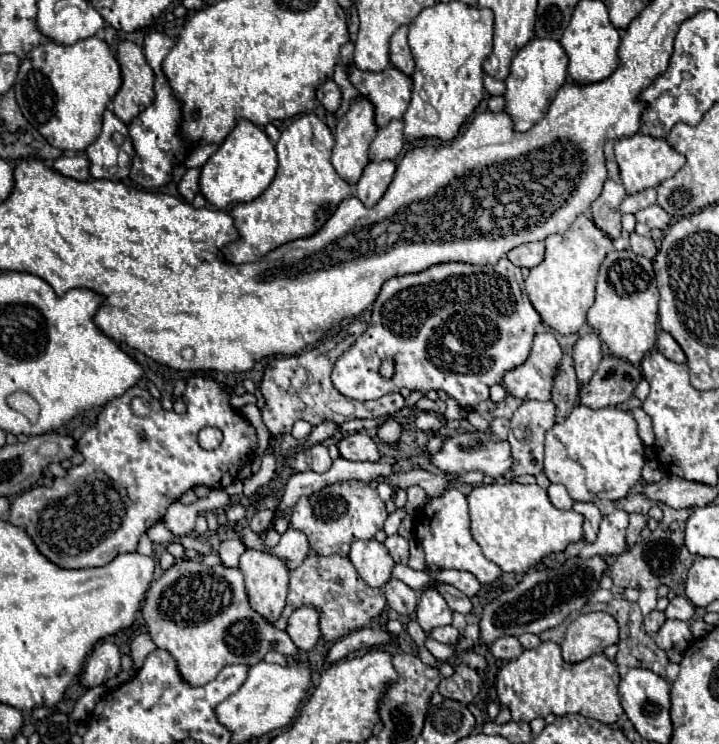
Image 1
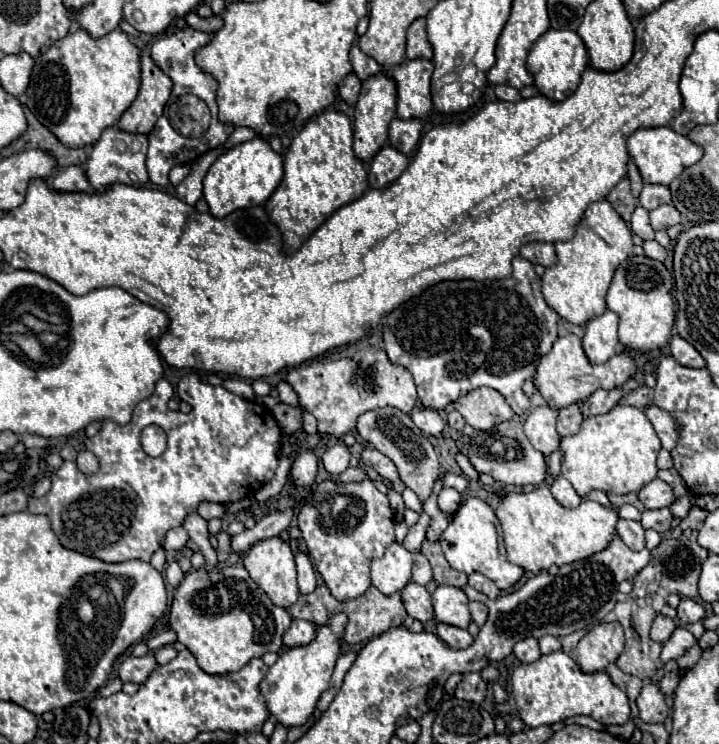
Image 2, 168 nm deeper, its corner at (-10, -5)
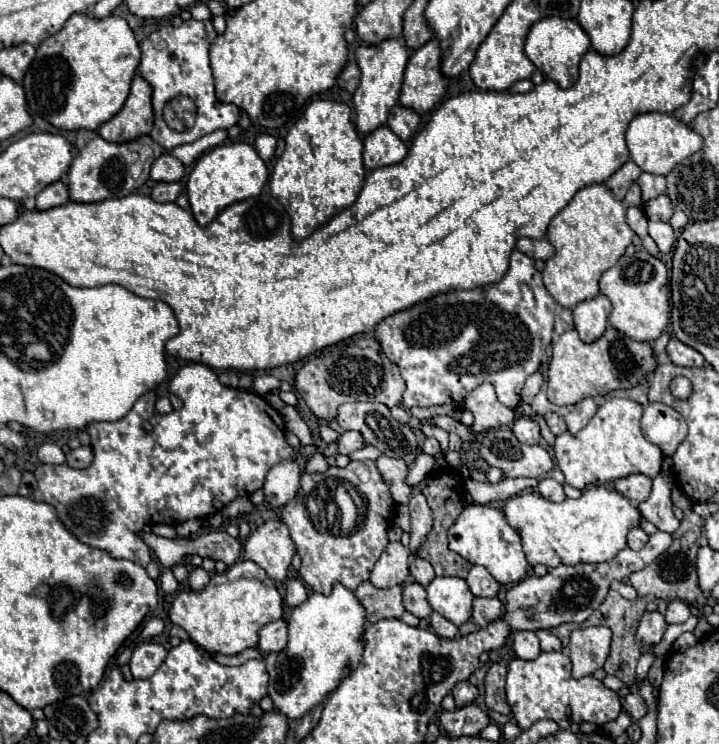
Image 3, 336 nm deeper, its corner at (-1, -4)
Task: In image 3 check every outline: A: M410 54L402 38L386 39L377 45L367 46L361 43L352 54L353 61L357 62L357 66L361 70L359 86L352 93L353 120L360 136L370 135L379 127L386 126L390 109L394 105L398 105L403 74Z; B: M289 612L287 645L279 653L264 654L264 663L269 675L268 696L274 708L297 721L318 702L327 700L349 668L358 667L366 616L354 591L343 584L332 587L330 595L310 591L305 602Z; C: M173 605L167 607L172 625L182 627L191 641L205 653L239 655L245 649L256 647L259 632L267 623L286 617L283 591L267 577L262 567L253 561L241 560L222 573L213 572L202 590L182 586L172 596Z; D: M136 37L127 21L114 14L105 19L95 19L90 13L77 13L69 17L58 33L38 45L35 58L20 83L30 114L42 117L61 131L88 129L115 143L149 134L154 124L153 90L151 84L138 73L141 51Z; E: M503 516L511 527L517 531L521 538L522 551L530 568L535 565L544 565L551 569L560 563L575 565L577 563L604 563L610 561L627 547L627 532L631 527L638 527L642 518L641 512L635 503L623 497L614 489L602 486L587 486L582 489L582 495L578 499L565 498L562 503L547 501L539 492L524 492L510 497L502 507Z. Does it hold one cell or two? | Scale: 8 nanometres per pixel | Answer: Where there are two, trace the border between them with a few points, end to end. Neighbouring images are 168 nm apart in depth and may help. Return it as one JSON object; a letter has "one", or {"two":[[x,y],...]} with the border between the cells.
{"A":"one","B":"one","C":"one","D":{"two":[[137,71],[131,79],[128,95],[122,106],[97,132]]},"E":"one"}

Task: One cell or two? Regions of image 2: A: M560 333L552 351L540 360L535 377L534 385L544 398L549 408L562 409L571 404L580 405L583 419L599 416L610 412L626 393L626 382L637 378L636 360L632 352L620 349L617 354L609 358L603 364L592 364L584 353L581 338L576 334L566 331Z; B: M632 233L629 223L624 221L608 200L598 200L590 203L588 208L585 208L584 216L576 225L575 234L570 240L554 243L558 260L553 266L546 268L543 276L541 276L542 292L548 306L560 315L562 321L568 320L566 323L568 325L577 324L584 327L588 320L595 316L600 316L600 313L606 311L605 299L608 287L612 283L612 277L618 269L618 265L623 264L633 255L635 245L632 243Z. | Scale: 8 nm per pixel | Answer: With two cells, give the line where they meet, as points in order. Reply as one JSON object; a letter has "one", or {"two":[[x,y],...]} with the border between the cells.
{"A":{"two":[[625,388],[620,386],[612,389],[596,389],[579,404]]},"B":"one"}

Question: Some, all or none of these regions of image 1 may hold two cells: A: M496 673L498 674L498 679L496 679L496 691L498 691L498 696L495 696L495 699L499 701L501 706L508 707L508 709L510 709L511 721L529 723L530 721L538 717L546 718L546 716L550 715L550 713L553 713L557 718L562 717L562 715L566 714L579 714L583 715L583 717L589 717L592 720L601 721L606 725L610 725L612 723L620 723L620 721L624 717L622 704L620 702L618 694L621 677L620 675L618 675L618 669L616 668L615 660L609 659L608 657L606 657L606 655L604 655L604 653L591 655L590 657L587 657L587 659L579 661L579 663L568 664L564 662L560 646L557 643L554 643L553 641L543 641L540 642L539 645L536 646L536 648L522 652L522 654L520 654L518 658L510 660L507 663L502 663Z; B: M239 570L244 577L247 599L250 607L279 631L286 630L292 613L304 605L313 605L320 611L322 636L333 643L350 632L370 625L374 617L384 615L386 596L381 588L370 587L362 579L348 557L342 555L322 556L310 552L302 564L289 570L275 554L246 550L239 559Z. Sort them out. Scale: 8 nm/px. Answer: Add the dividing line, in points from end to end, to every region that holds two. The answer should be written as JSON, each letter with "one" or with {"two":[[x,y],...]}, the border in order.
{"A":"one","B":{"two":[[289,570],[285,604],[275,624]]}}

